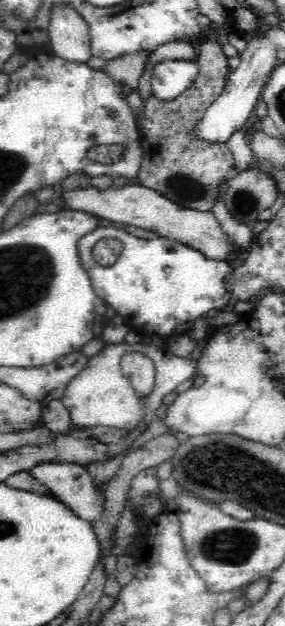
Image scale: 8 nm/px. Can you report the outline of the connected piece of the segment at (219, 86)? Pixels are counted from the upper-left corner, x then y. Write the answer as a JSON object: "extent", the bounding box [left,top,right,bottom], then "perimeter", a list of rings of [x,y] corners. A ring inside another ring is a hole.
{"extent":[135,39,235,212],"perimeter":[[[216,39],[204,41],[199,50],[195,58],[199,73],[190,88],[168,102],[158,100],[154,94],[142,100],[142,114],[135,119],[138,133],[136,144],[141,152],[137,177],[140,185],[158,191],[178,206],[208,212],[216,202],[222,178],[230,172],[235,162],[226,142],[202,140],[198,138],[196,128],[206,110],[222,94],[232,69]]]}

